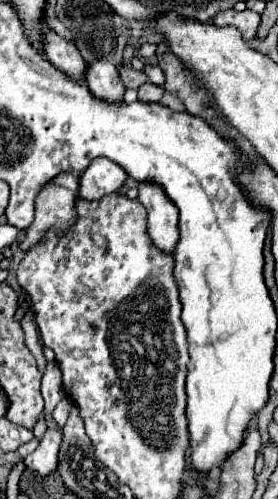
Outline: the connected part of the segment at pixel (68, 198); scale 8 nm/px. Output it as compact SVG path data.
M61 174L57 180L49 182L35 204L35 220L29 226L29 232L19 242L23 250L29 250L49 228L65 232L75 220L75 198L79 192L79 174Z

